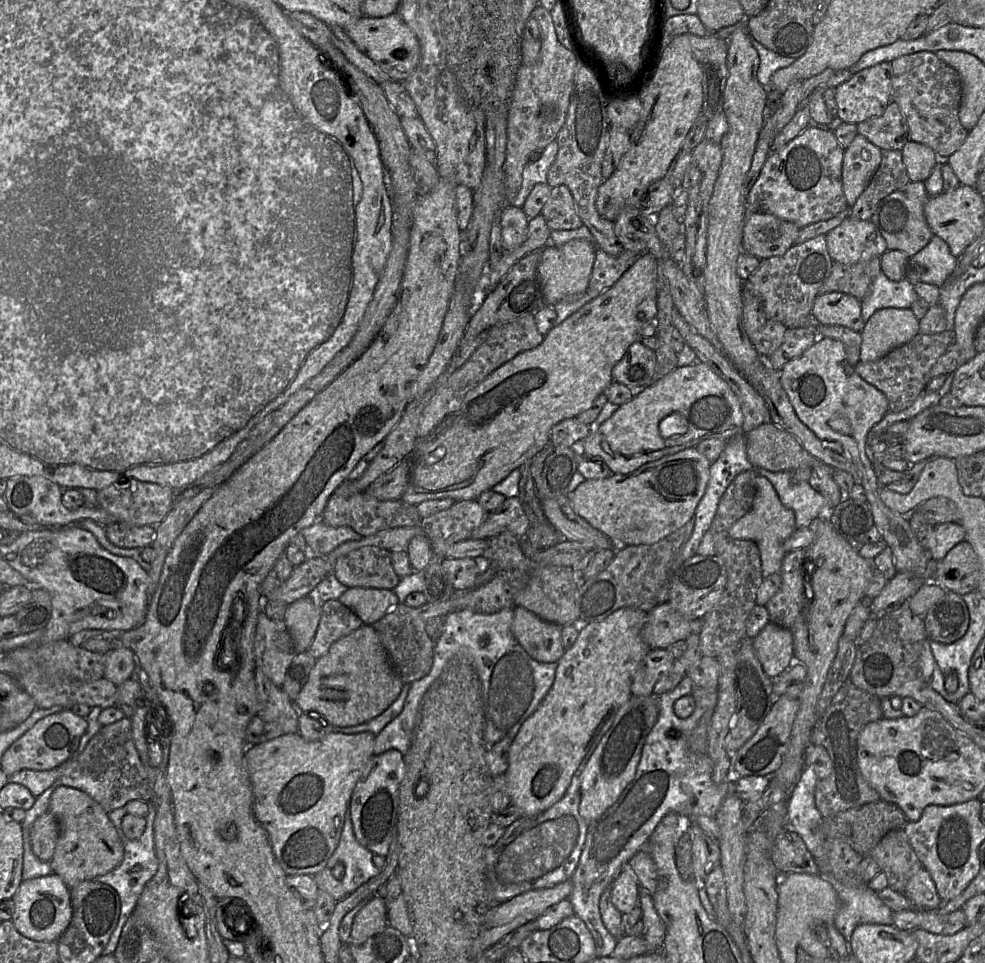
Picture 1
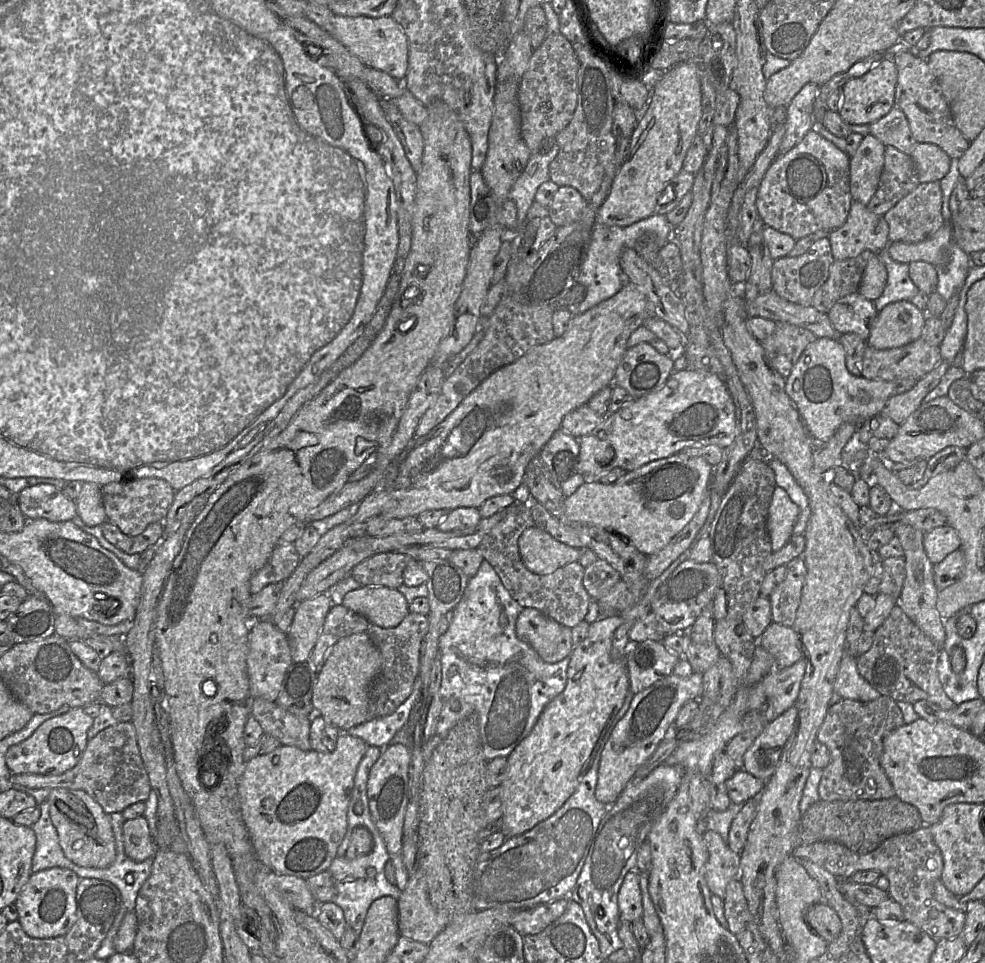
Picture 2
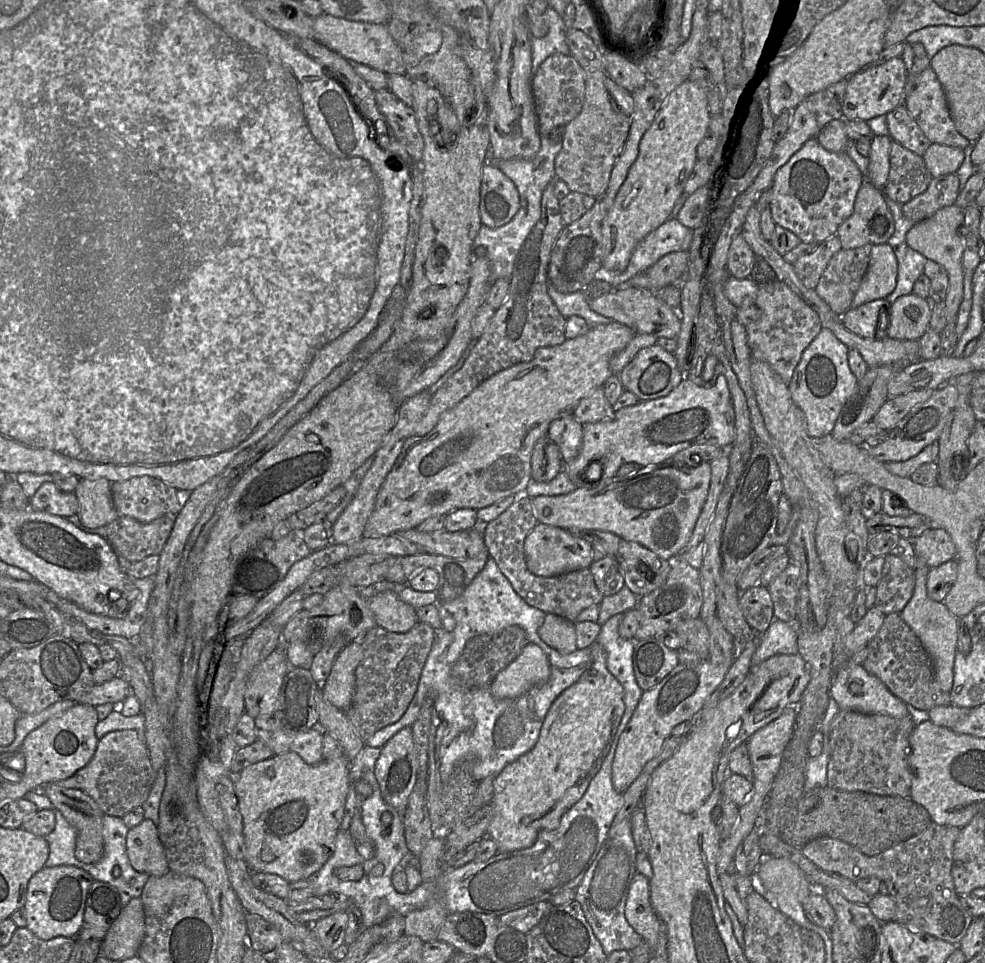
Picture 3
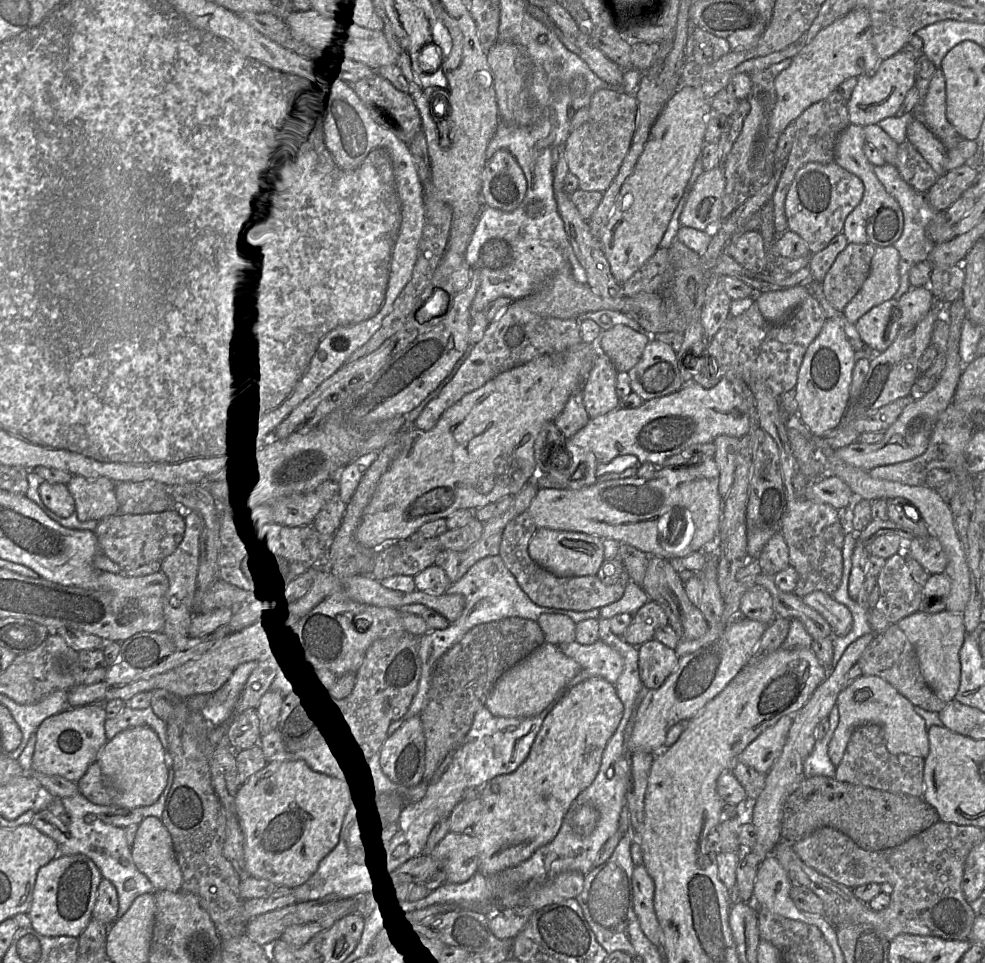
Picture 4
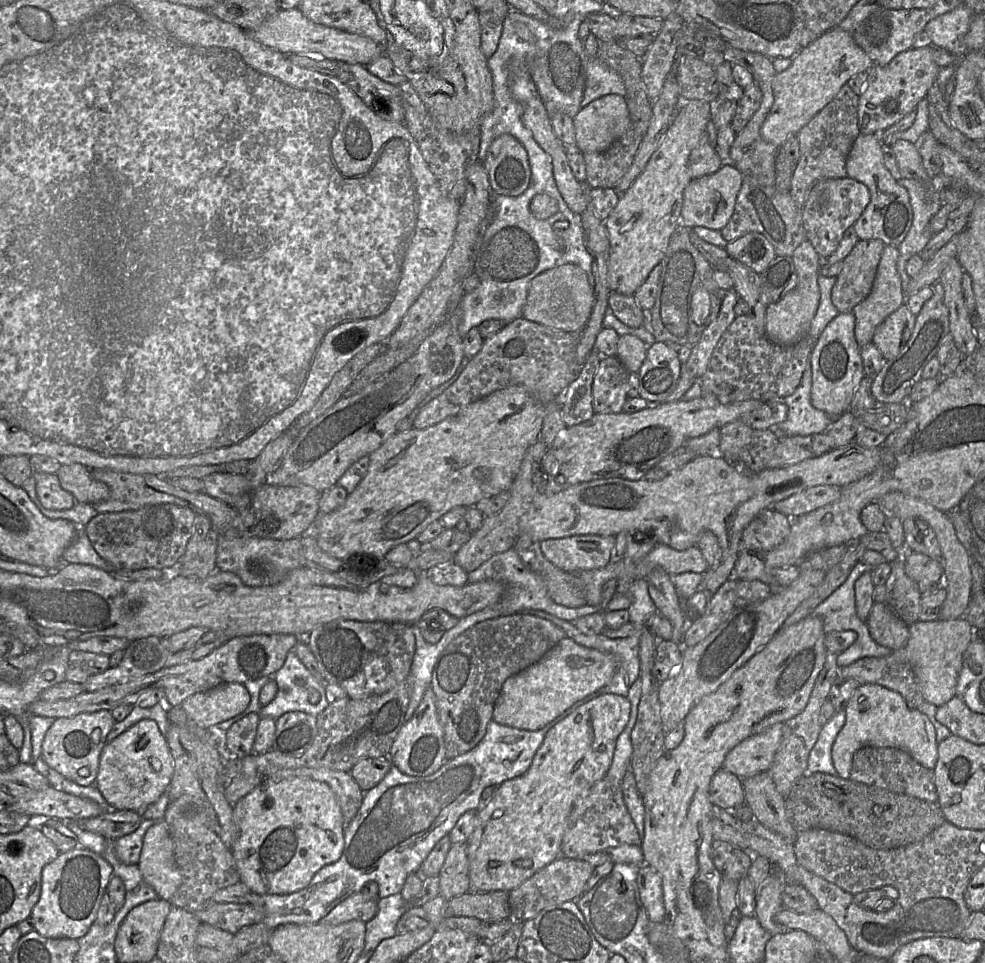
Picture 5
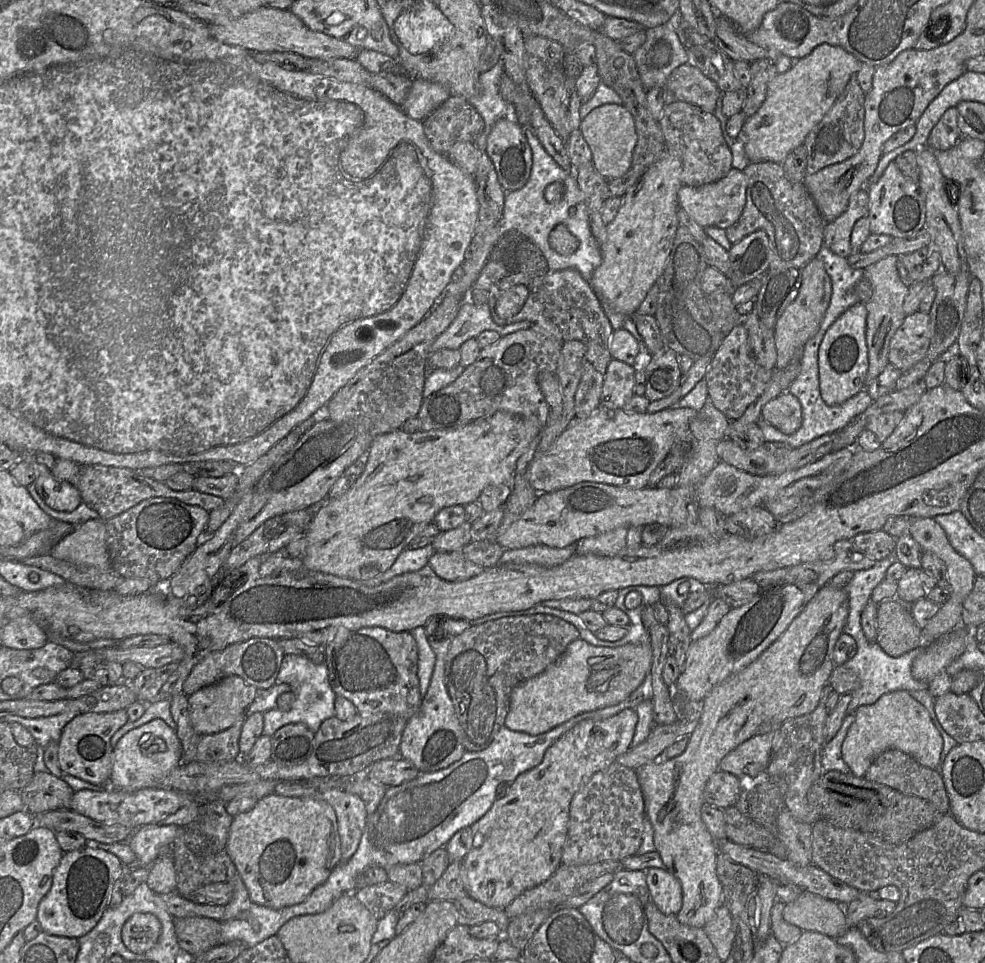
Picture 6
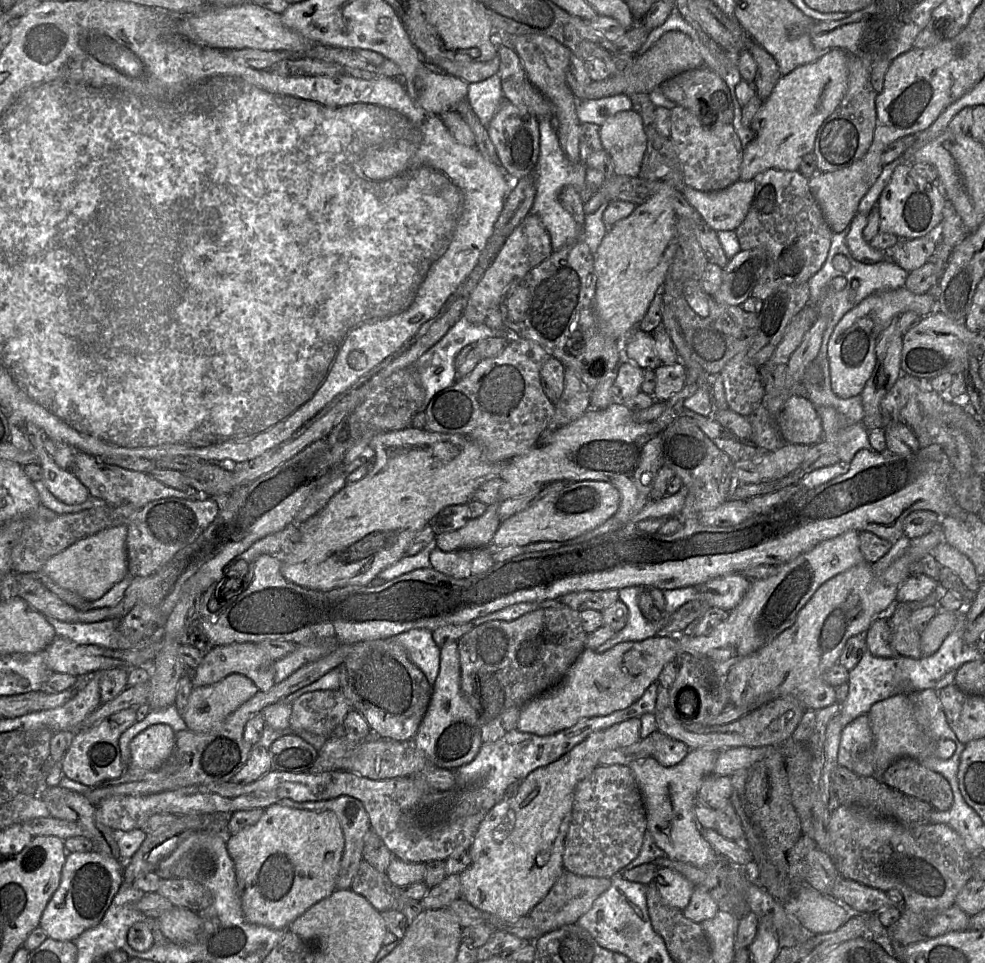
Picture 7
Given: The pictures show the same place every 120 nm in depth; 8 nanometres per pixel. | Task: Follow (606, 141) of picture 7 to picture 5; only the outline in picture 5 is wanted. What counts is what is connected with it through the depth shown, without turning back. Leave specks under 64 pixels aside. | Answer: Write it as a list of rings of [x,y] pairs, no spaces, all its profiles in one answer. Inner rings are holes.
[[[608,94],[597,98],[573,117],[576,146],[582,153],[604,152],[631,128],[625,98]]]

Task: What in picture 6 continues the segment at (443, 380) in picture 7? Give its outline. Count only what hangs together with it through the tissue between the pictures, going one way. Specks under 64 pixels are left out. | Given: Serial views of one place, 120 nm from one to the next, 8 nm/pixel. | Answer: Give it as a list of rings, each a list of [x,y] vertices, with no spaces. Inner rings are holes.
[[[465,299],[456,318],[431,345],[430,352],[444,348],[460,349],[464,342],[477,338],[485,330],[496,331],[502,337],[529,327],[531,323],[526,320],[499,325],[493,320],[488,303],[474,304],[469,299]]]

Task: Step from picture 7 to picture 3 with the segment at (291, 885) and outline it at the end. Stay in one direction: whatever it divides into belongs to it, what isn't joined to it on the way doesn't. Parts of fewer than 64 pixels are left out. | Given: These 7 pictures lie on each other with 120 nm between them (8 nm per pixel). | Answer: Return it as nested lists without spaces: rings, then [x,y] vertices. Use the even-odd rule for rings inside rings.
[[[290,752],[275,755],[270,759],[260,761],[243,769],[235,776],[235,792],[238,799],[239,810],[243,819],[244,837],[246,844],[246,863],[253,873],[275,874],[289,883],[307,880],[317,873],[334,851],[336,836],[341,829],[341,823],[345,815],[345,804],[350,784],[350,761],[346,756],[333,760],[324,760],[316,765],[307,764],[298,754]]]

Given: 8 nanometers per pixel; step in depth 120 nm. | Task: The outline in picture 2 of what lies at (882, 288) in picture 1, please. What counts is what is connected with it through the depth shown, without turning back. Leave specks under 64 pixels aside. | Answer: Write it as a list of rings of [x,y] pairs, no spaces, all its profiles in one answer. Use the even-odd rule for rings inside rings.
[[[889,240],[887,245],[878,252],[888,273],[884,292],[874,301],[878,312],[891,303],[901,300],[910,301],[920,291],[909,275],[909,264],[898,262],[889,255],[888,249],[891,244]]]

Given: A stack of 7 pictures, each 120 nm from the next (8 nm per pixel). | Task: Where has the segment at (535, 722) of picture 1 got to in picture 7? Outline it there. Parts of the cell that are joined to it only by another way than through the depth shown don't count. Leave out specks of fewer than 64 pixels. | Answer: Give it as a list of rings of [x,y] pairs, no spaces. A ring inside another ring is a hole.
[[[631,718],[591,733],[558,760],[530,772],[515,795],[493,806],[481,821],[469,848],[470,864],[459,874],[461,896],[474,907],[504,921],[527,916],[564,870],[564,840],[577,784],[593,772],[606,751],[638,742],[640,729],[640,718]]]

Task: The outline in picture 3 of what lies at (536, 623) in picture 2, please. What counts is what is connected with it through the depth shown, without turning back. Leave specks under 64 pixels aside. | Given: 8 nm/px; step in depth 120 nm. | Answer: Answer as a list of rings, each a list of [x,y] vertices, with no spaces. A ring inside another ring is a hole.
[[[546,613],[538,628],[538,636],[560,654],[570,654],[577,649],[575,623],[555,614]]]

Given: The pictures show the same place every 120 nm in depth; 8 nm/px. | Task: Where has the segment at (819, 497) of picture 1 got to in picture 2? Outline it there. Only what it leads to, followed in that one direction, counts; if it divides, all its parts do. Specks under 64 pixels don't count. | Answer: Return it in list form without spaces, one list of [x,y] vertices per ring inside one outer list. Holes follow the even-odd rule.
[[[767,458],[766,461],[774,471],[776,485],[783,488],[799,507],[800,512],[793,527],[793,535],[804,535],[811,515],[808,497],[784,463],[774,458]]]

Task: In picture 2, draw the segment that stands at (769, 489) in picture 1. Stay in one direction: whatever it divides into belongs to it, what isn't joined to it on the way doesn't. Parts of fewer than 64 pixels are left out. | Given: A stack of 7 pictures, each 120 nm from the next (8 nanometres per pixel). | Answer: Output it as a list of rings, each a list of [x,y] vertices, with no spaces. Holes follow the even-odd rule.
[[[776,486],[767,520],[772,552],[780,550],[793,535],[793,527],[799,512],[799,507],[791,500],[787,492]]]

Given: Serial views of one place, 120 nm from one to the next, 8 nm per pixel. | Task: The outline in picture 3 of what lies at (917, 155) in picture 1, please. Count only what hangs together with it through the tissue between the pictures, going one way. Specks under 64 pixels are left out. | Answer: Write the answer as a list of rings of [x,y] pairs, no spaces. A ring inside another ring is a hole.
[[[932,143],[922,156],[933,178],[955,173],[965,158],[964,149]]]

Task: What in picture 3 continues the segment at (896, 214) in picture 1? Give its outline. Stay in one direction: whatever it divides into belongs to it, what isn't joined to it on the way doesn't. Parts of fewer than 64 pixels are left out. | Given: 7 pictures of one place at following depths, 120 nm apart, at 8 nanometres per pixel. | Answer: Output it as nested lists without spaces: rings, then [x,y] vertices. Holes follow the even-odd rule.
[[[956,173],[932,178],[923,193],[902,204],[902,213],[915,224],[919,223],[943,207],[955,204],[960,191]]]

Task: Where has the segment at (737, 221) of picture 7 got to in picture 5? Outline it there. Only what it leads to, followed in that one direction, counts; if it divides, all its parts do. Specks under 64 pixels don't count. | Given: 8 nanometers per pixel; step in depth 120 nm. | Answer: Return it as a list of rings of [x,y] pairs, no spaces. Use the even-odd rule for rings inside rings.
[[[722,165],[713,174],[692,179],[683,191],[680,221],[689,229],[701,226],[720,231],[734,212],[741,184],[742,175],[732,165]]]

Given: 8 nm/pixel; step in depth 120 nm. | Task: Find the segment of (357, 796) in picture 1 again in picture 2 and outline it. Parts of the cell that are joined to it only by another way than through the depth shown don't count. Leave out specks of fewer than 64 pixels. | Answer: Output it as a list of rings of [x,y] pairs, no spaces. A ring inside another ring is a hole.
[[[397,743],[390,744],[382,748],[382,753],[374,765],[371,767],[367,781],[368,807],[372,820],[381,834],[390,862],[395,869],[396,884],[403,891],[409,881],[410,875],[403,863],[403,825],[410,799],[409,785],[409,765],[411,761],[411,751],[407,746]]]

